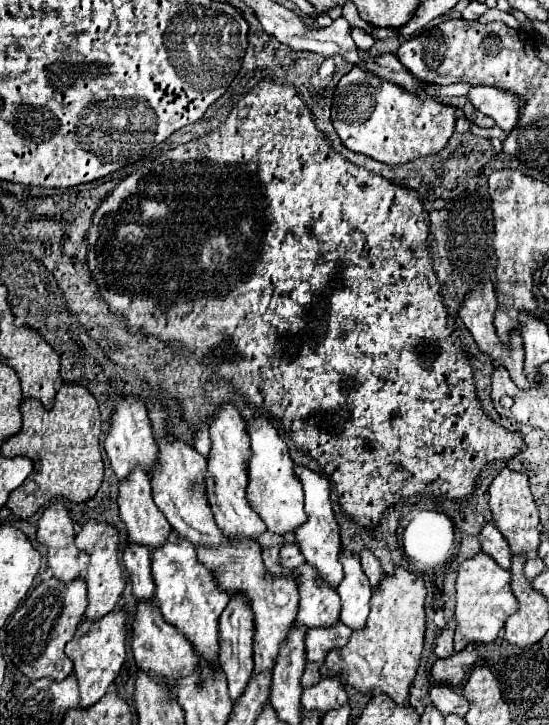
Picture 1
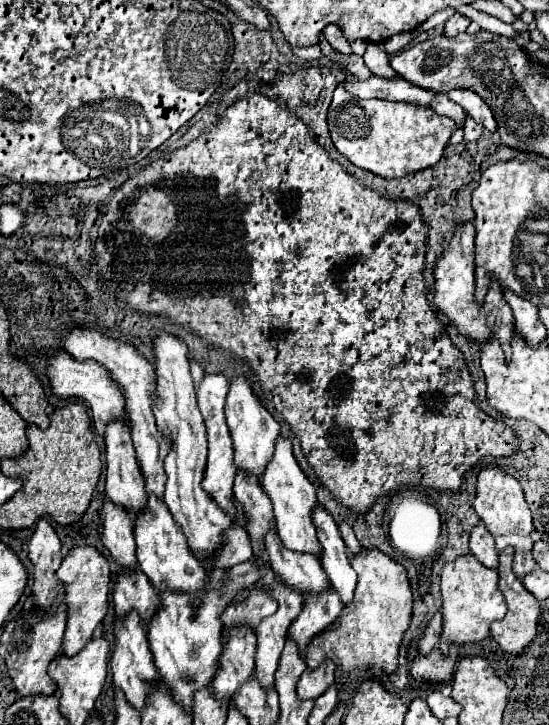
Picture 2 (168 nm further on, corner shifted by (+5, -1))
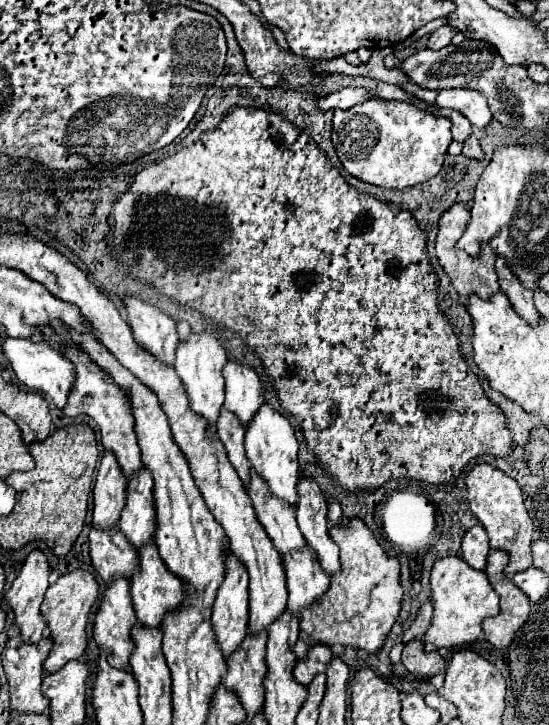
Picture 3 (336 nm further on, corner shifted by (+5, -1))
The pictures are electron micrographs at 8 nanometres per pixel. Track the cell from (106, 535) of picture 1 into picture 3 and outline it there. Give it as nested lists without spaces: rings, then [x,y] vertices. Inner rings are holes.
[[[76,568],[68,574],[62,574],[54,584],[50,584],[50,588],[46,590],[44,602],[40,606],[44,618],[48,620],[50,626],[50,634],[54,638],[54,648],[50,652],[50,656],[44,662],[44,670],[46,672],[54,672],[60,670],[66,662],[76,660],[84,654],[86,650],[86,624],[88,624],[88,616],[92,606],[98,600],[98,582],[94,578],[94,574],[90,570],[82,570]]]

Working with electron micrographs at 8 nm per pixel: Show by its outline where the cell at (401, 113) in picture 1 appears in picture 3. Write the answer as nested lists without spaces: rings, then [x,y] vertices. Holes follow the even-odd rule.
[[[368,100],[348,110],[334,110],[332,142],[342,166],[352,176],[374,186],[402,190],[440,172],[452,136],[448,118],[434,118],[408,102]]]

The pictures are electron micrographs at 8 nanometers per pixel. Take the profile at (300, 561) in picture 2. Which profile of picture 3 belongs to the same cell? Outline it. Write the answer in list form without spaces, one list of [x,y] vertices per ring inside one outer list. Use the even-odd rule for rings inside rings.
[[[252,470],[252,482],[248,486],[248,494],[252,498],[254,510],[262,526],[266,528],[268,538],[272,540],[274,548],[278,554],[290,554],[304,550],[308,546],[306,538],[302,536],[298,524],[296,524],[296,514],[290,504],[284,500],[278,500],[266,492],[266,484],[258,480],[258,474]]]

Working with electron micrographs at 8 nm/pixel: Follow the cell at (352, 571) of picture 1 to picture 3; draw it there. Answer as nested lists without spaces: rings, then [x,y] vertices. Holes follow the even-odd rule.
[[[300,476],[298,486],[298,526],[302,516],[302,534],[306,536],[310,548],[316,550],[318,562],[322,570],[328,576],[334,576],[340,572],[340,558],[338,558],[338,546],[330,538],[330,524],[328,524],[328,502],[324,494],[320,492],[318,484],[310,478]]]

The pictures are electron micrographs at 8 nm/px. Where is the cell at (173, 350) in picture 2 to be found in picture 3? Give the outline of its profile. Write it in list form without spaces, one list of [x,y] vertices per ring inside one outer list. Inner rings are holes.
[[[126,298],[124,308],[128,312],[128,322],[136,342],[156,360],[172,366],[180,342],[176,322],[156,306],[150,306],[138,298]]]

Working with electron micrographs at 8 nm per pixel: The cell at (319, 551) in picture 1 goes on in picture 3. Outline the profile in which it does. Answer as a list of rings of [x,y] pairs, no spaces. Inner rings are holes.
[[[264,404],[258,410],[258,416],[254,416],[254,420],[250,422],[250,428],[246,428],[244,446],[246,446],[246,456],[252,464],[252,468],[268,484],[270,494],[280,500],[286,500],[290,506],[296,506],[296,502],[298,502],[298,476],[300,476],[298,460],[296,460],[298,442],[296,442],[294,428],[290,426],[290,422],[282,414],[272,410],[268,404]]]

